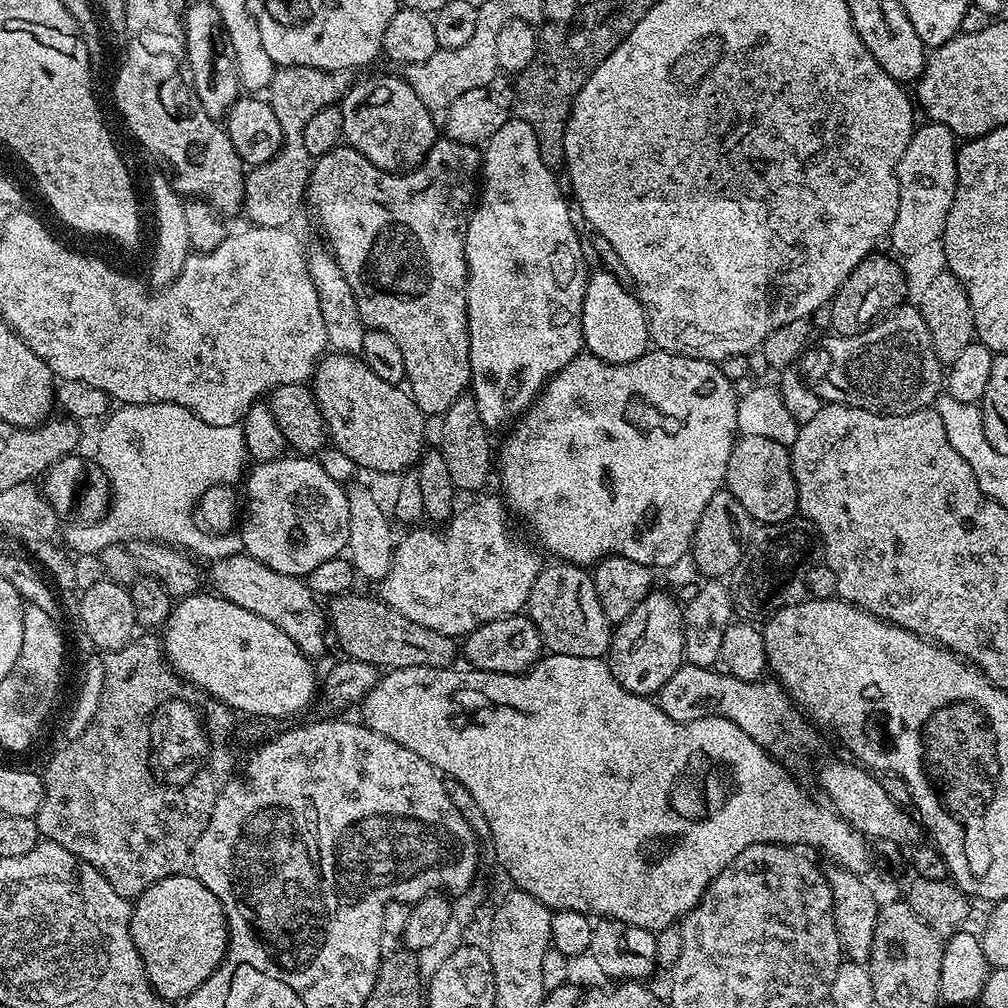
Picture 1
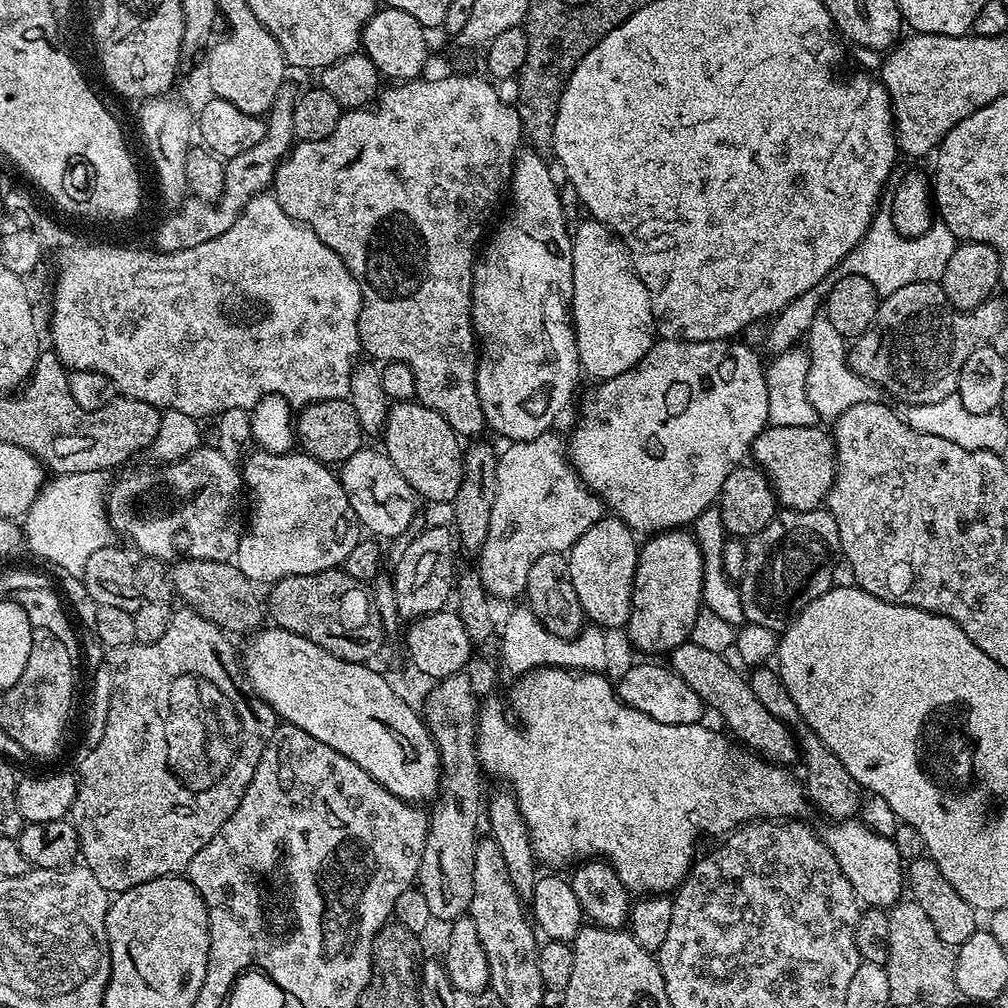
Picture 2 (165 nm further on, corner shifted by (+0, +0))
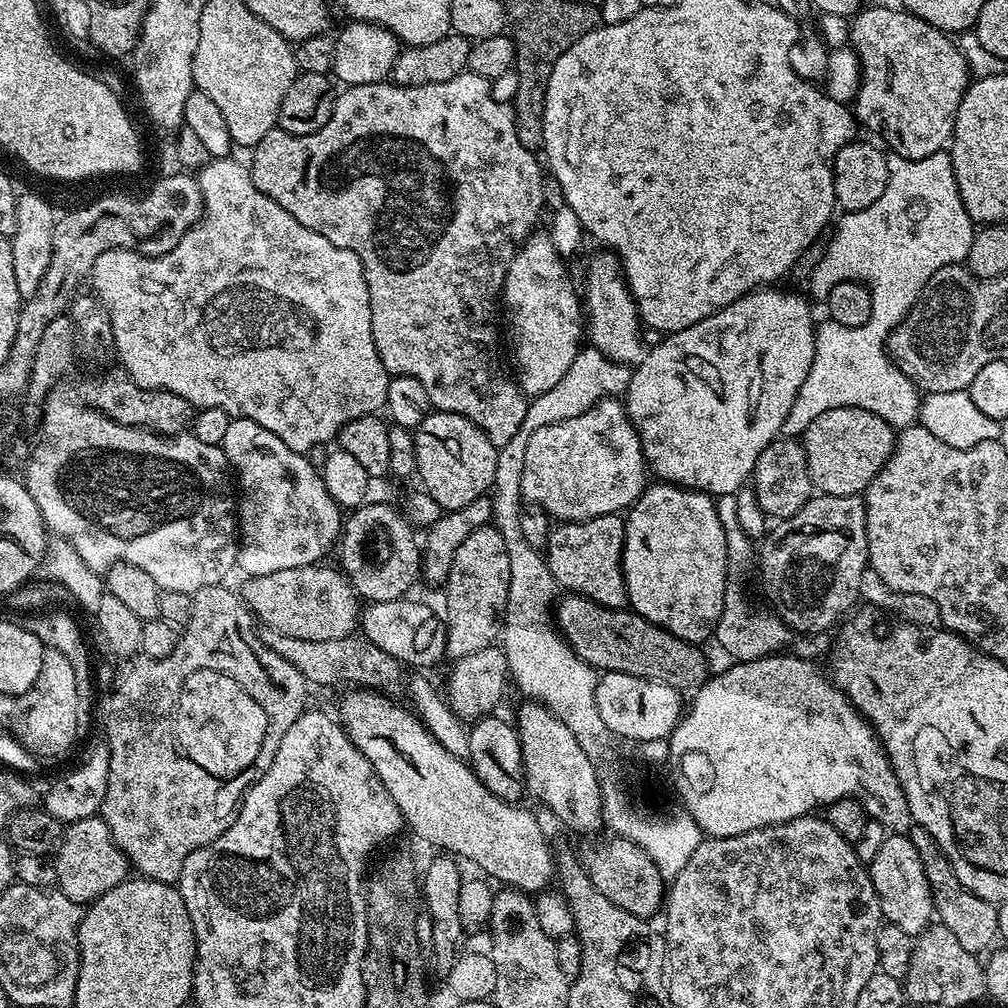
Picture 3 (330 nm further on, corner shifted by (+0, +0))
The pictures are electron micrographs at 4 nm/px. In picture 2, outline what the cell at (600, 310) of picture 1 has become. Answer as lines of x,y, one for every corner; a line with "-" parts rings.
584,219
572,232
574,290
572,291
572,318
581,369
594,380
609,380
632,369
652,348
656,338
655,320
650,306
649,292
632,266
632,257
615,233
600,220

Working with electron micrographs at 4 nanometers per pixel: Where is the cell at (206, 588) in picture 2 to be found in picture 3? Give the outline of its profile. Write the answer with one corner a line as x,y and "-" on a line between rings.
261,627
258,630
263,645
273,650
280,658
304,676
311,685
330,686
332,684
348,684
344,686
359,686
366,690
383,691
387,695
396,696
400,690
402,666
392,655
386,654
378,646
374,646
362,636
347,636
323,642
313,642
310,639
290,638
273,628

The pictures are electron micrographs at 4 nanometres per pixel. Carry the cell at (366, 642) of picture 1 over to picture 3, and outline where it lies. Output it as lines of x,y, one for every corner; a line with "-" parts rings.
318,563
274,570
274,574
249,576
243,581
244,604
263,627
273,628
290,638
323,642
351,636
360,623
361,597
356,595
339,567
324,567
323,563

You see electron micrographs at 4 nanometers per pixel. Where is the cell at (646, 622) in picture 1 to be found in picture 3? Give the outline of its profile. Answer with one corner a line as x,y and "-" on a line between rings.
656,482
645,487
636,503
627,509
624,521
624,553
622,554
622,566
624,567
624,581
628,591
628,604
631,611
638,613
642,618
657,624
662,630
674,634
691,644
703,645
704,639
711,637
718,626
718,618
722,614
724,605
724,595
726,586
730,579
730,569
728,567
728,551
726,550
726,530
722,530
722,521
718,518
716,501
707,492
697,492
694,488
682,488
679,484
666,484

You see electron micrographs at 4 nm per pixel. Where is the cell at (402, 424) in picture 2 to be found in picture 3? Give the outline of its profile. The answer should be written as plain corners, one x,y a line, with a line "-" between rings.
449,412
428,413
428,417
414,429
414,454
416,455
416,476
421,480
423,491
428,493
444,512
453,512
462,506
470,506
479,496
485,495
494,482
494,469
498,466
498,449
486,438
484,431
470,418

